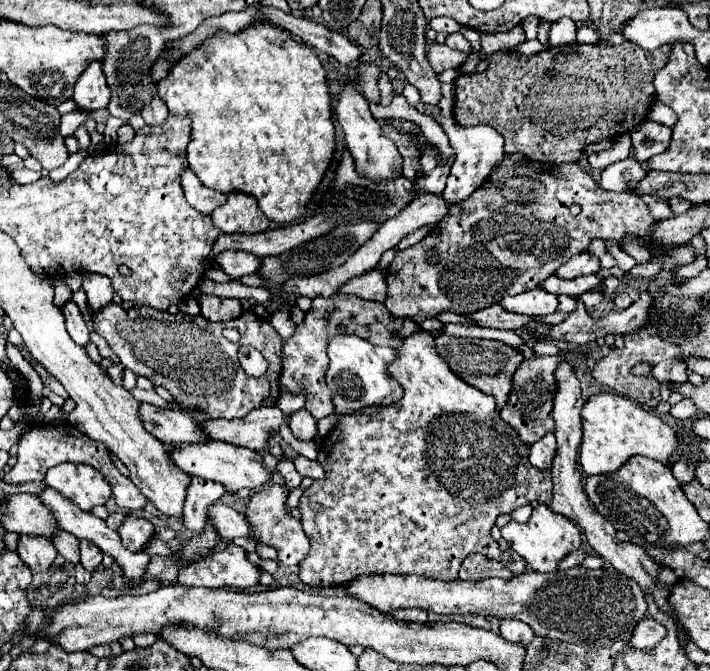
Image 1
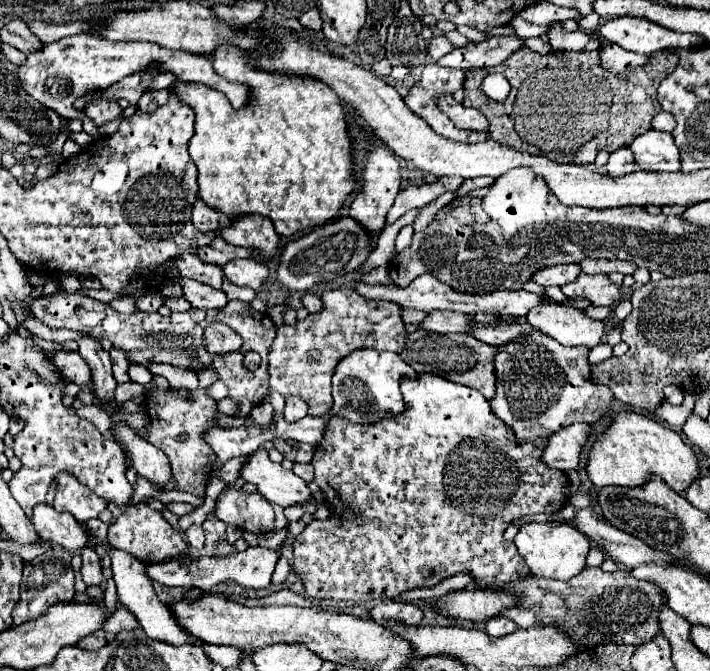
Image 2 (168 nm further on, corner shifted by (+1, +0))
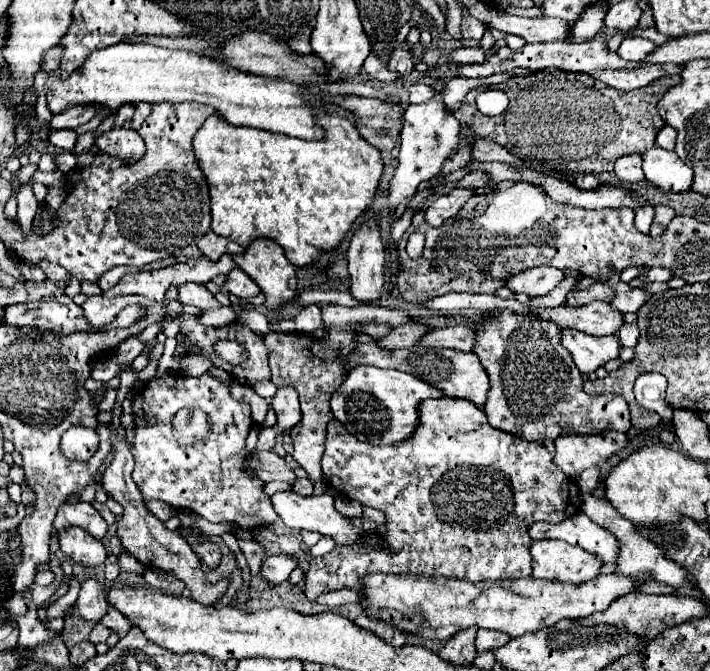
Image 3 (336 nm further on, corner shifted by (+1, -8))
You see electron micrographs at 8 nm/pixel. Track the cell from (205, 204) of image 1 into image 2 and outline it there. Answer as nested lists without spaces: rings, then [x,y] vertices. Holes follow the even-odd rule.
[[[198,200],[198,202],[194,204],[192,224],[194,224],[200,232],[218,232],[220,226],[224,226],[224,224],[228,224],[228,222],[230,222],[230,220],[228,220],[224,214],[220,214],[220,212],[216,212],[216,210],[212,210],[212,208],[208,208],[202,200]]]

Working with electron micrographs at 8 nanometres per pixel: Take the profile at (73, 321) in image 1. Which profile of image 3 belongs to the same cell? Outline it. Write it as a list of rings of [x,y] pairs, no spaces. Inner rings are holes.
[[[106,424],[108,432],[110,432],[110,444],[114,448],[114,460],[110,462],[110,466],[106,468],[104,476],[102,476],[102,484],[104,490],[110,498],[114,498],[116,502],[120,502],[124,506],[124,514],[116,524],[116,536],[122,542],[122,548],[134,556],[142,566],[146,568],[156,568],[156,570],[164,570],[174,574],[176,578],[186,582],[186,588],[192,592],[192,598],[198,600],[200,604],[214,604],[222,594],[226,591],[228,580],[222,578],[216,584],[210,584],[204,578],[200,560],[196,556],[196,552],[192,552],[188,540],[178,532],[178,530],[168,530],[164,526],[164,522],[160,518],[156,518],[144,502],[144,496],[138,488],[138,484],[132,480],[132,470],[134,470],[134,460],[126,442],[126,436],[122,432],[118,432],[112,424]]]

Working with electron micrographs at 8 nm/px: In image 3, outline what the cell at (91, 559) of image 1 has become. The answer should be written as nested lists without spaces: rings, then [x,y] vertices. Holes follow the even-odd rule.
[[[90,576],[86,582],[82,582],[76,606],[78,606],[80,616],[90,622],[100,622],[100,618],[106,614],[106,610],[108,610],[106,592],[104,592],[104,586],[94,576]]]

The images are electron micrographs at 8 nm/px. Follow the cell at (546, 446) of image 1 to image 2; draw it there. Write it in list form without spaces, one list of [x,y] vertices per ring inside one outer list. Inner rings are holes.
[[[572,424],[554,432],[548,440],[542,460],[548,466],[558,468],[562,472],[576,470],[580,462],[580,452],[588,440],[588,434],[590,434],[588,424]]]

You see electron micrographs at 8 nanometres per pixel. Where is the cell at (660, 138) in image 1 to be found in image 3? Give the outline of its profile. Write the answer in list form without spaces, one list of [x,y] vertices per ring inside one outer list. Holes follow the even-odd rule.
[[[658,146],[642,154],[642,170],[646,174],[646,180],[662,190],[684,192],[690,190],[692,186],[692,176],[694,176],[692,168],[688,168],[676,156],[676,152]]]

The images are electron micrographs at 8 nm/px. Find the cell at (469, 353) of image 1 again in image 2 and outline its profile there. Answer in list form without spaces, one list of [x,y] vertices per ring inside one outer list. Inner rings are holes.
[[[416,330],[408,334],[408,344],[400,352],[402,360],[410,364],[418,374],[436,374],[442,376],[450,382],[462,384],[476,388],[490,400],[496,390],[496,376],[494,376],[494,356],[496,348],[488,346],[468,334],[444,334],[436,336],[436,332],[426,332],[426,330]]]

